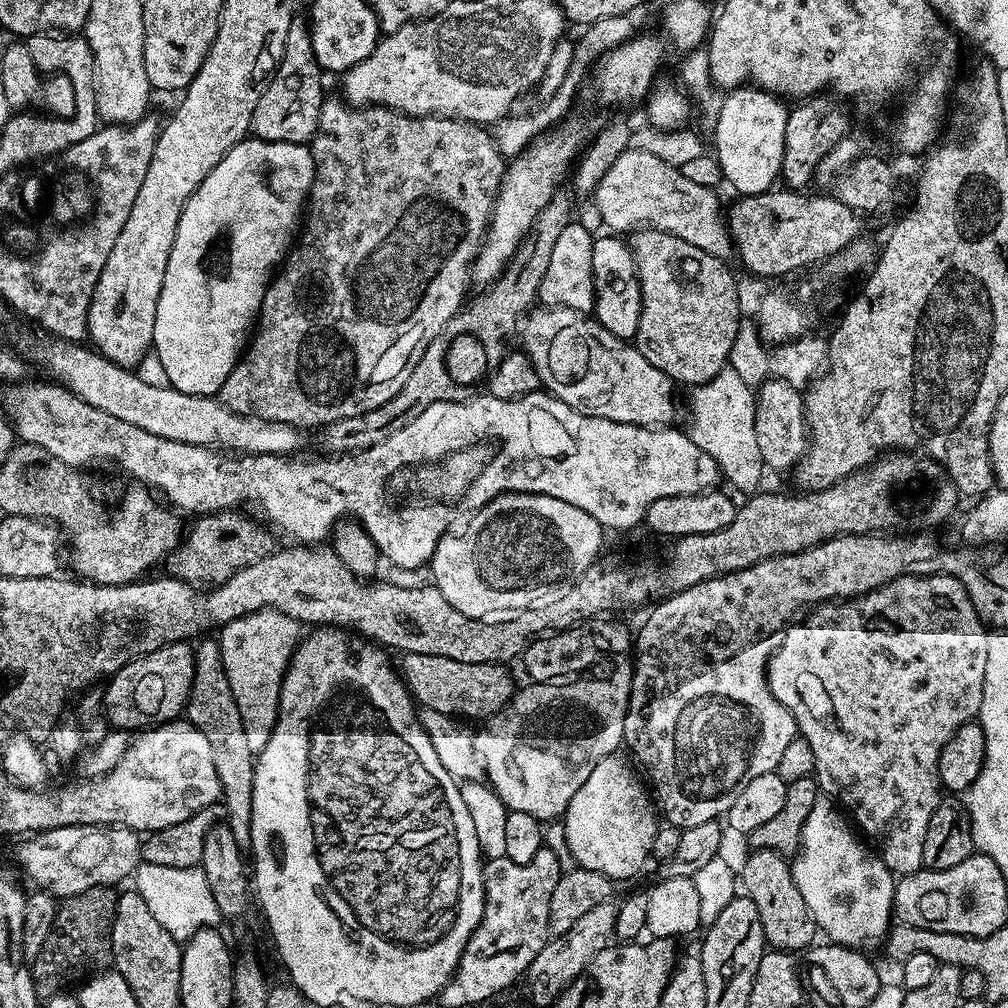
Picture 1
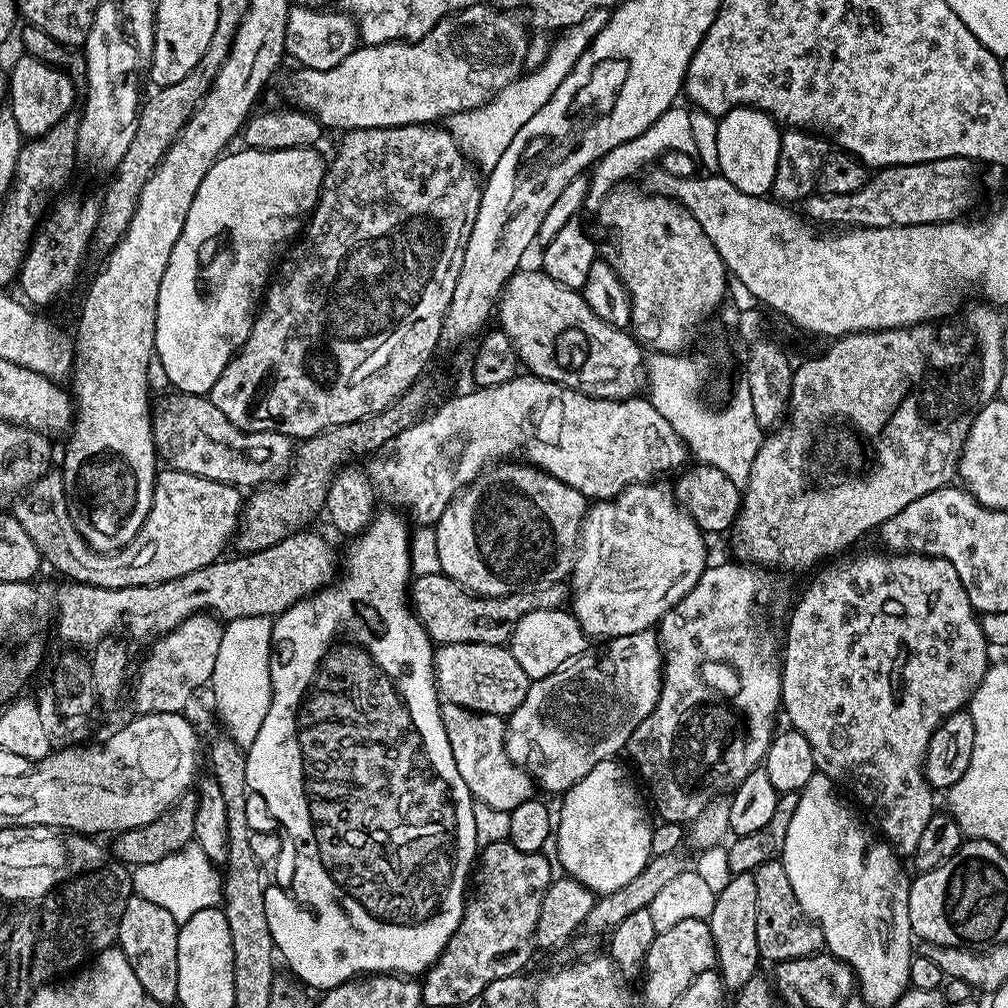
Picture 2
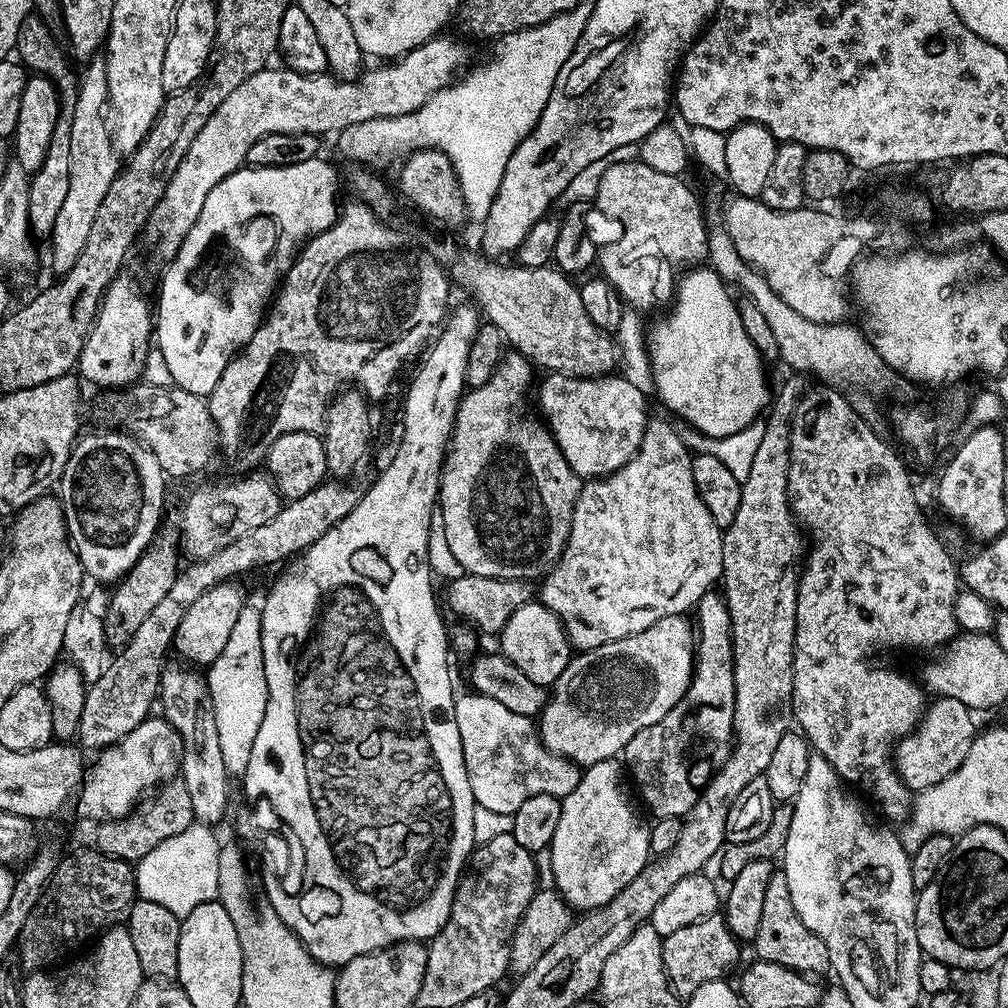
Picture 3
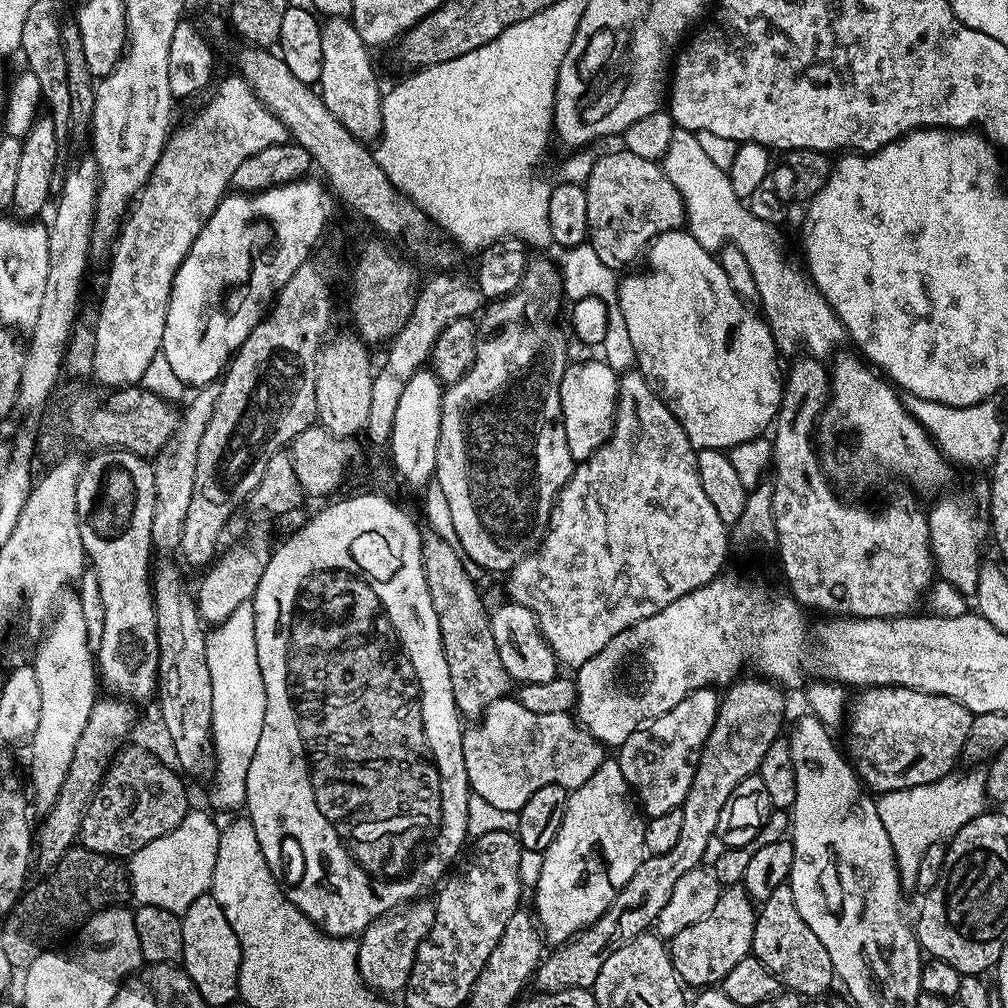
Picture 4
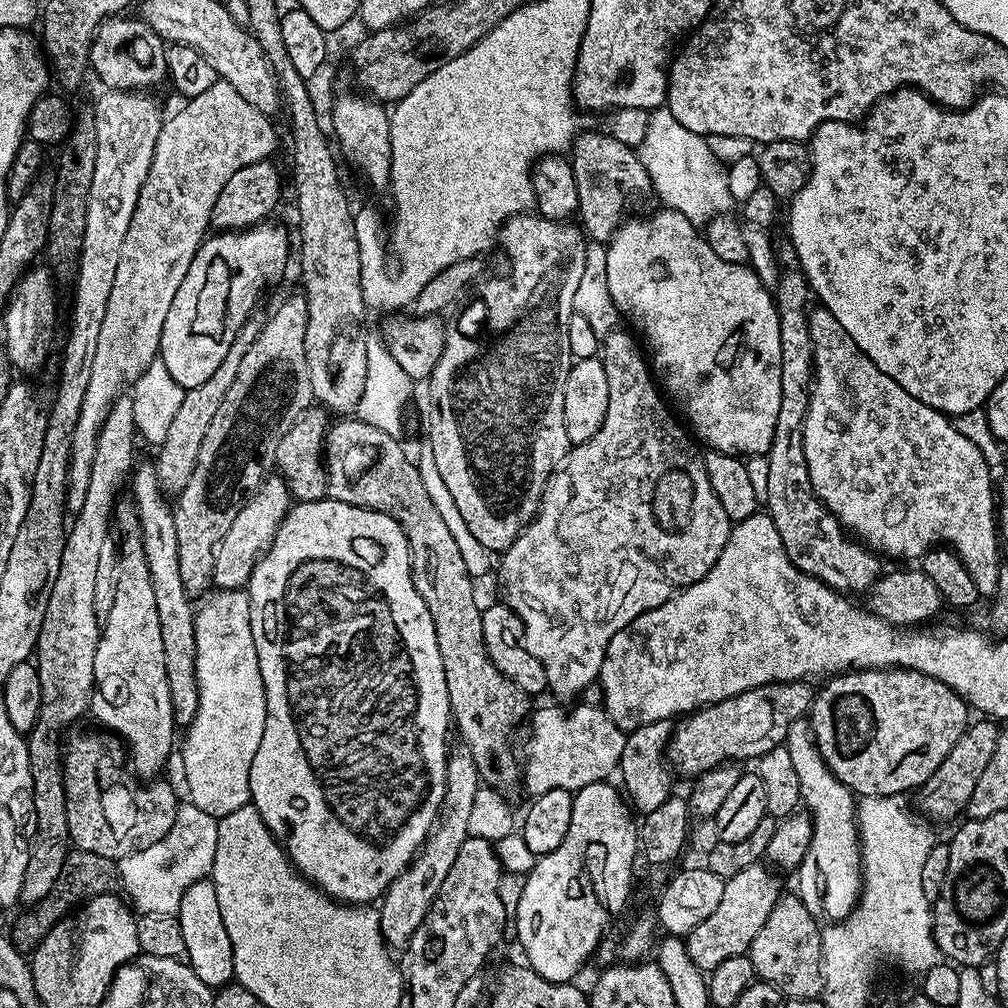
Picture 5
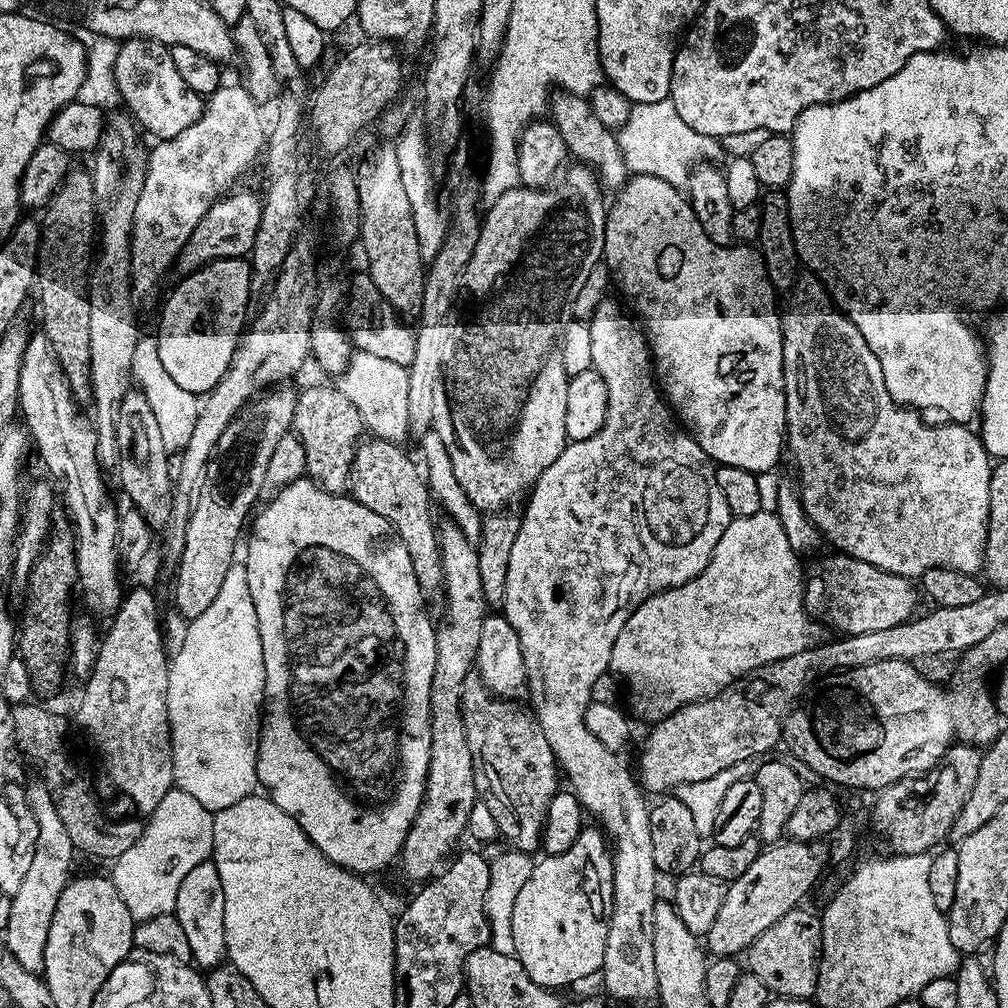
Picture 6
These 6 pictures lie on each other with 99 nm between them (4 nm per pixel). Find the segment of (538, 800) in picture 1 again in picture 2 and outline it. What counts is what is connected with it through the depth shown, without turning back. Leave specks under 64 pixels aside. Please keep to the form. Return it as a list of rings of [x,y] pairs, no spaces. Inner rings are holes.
[[[655,631],[626,634],[609,639],[608,657],[595,660],[585,654],[560,671],[531,681],[525,701],[507,717],[504,751],[512,763],[523,766],[548,792],[563,794],[573,788],[598,762],[611,760],[625,751],[630,734],[656,708],[664,658],[659,635]]]

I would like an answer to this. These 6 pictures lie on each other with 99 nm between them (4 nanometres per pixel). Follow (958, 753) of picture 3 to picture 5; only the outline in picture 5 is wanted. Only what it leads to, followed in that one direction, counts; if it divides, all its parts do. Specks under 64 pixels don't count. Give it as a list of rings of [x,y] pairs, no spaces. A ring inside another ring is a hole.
[[[869,668],[867,670],[849,670],[841,675],[833,676],[827,681],[824,689],[815,693],[810,709],[810,723],[812,733],[816,739],[818,750],[830,766],[830,770],[839,778],[857,797],[861,796],[899,796],[908,794],[908,791],[919,789],[920,786],[931,778],[938,766],[942,765],[942,760],[946,754],[953,749],[954,744],[961,738],[962,734],[970,725],[969,705],[965,704],[964,699],[956,693],[953,688],[938,682],[938,678],[930,678],[921,672],[915,672],[909,668]]]

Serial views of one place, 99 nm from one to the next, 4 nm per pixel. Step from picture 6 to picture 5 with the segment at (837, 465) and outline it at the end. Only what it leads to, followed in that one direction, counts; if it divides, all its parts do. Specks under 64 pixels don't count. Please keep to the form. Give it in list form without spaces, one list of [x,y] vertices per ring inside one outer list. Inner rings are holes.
[[[823,306],[813,307],[808,314],[808,325],[810,326],[810,342],[814,346],[814,358],[812,359],[812,391],[808,394],[808,409],[804,415],[804,453],[810,482],[816,497],[824,503],[826,510],[830,510],[830,514],[834,514],[836,521],[845,530],[859,540],[865,548],[881,557],[893,556],[896,560],[916,562],[932,548],[941,546],[951,548],[962,558],[966,570],[970,570],[970,578],[974,578],[981,597],[995,596],[1002,563],[1002,557],[1000,557],[1002,541],[998,535],[998,516],[994,511],[994,476],[992,480],[994,472],[988,466],[982,452],[974,446],[973,442],[970,442],[970,439],[958,432],[955,423],[943,412],[926,406],[926,402],[918,402],[918,398],[902,390],[902,386],[898,386],[894,378],[882,374],[882,370],[878,370],[878,366],[874,366],[874,362],[870,362],[870,358],[862,354],[858,342],[854,342],[854,338],[846,334],[846,326],[840,325],[838,318],[834,318],[830,310],[826,310]]]

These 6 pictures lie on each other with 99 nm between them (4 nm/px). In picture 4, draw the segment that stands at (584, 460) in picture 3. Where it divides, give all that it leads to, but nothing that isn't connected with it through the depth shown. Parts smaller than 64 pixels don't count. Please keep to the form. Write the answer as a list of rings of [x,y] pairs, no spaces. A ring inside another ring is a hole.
[[[603,359],[584,360],[581,364],[569,363],[560,383],[560,418],[566,430],[573,461],[579,462],[593,456],[612,437],[616,421],[616,395],[620,389],[618,373]]]

